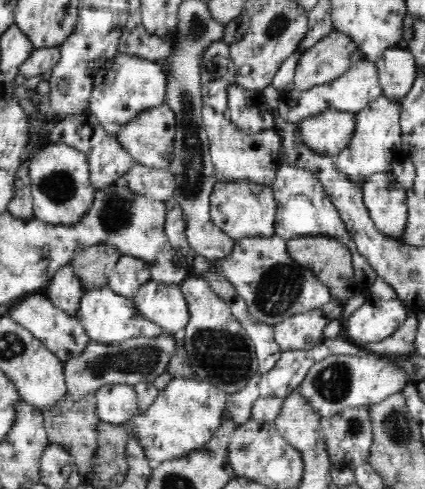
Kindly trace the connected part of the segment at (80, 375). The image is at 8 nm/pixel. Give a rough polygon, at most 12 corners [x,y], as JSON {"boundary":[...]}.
{"boundary":[[164,332],[66,359],[67,394],[153,382],[168,369],[177,336]]}

